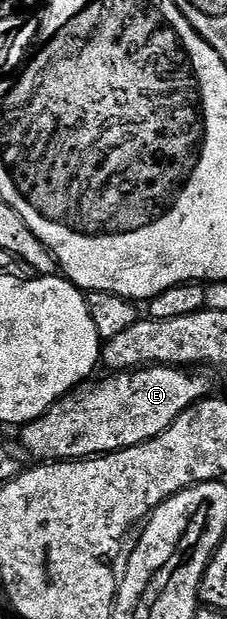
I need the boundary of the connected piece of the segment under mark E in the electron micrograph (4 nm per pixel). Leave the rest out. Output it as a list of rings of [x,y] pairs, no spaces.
[[[143,366],[106,376],[110,378],[95,386],[75,389],[35,422],[21,427],[22,446],[38,458],[34,460],[81,460],[144,444],[160,436],[192,404],[211,397],[206,374],[202,368]]]

